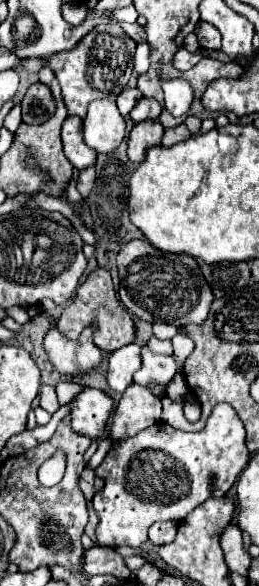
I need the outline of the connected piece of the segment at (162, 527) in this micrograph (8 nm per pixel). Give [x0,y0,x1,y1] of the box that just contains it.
[148,521,178,545]

